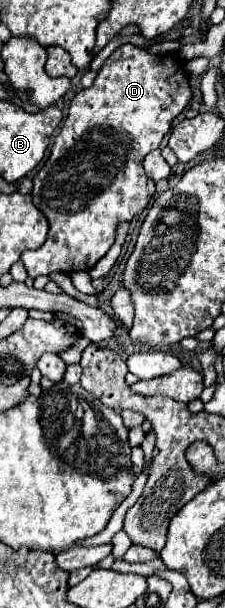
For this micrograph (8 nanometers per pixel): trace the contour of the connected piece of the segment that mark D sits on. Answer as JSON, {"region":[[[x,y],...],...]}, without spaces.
{"region":[[[123,44],[123,46],[119,46],[119,48],[107,58],[107,62],[105,62],[103,68],[99,70],[99,74],[97,74],[93,86],[87,88],[87,90],[81,90],[81,92],[75,94],[75,98],[71,100],[67,120],[65,120],[63,128],[59,130],[59,134],[55,136],[55,144],[53,144],[53,148],[51,148],[51,156],[49,156],[49,160],[43,164],[43,168],[35,174],[35,178],[33,178],[33,192],[31,192],[31,194],[33,194],[33,202],[35,202],[35,206],[47,216],[47,220],[49,220],[49,234],[47,234],[47,240],[45,240],[45,244],[43,244],[41,248],[37,248],[37,250],[27,250],[27,252],[21,254],[21,262],[25,264],[25,268],[27,268],[27,272],[29,272],[31,278],[37,278],[39,274],[51,274],[51,272],[91,270],[91,268],[109,252],[109,248],[111,248],[113,242],[115,242],[115,234],[117,234],[119,224],[131,222],[131,218],[133,218],[137,212],[141,212],[141,210],[149,204],[151,196],[155,194],[155,184],[153,184],[153,180],[149,180],[149,178],[145,176],[143,158],[145,158],[151,150],[155,150],[155,148],[161,144],[163,136],[169,132],[169,128],[171,128],[171,124],[173,124],[173,118],[179,116],[179,114],[189,106],[191,98],[193,98],[193,88],[191,88],[189,76],[187,76],[187,72],[185,72],[185,62],[183,62],[177,54],[151,54],[149,50],[139,48],[139,46],[135,46],[135,44]]]}

